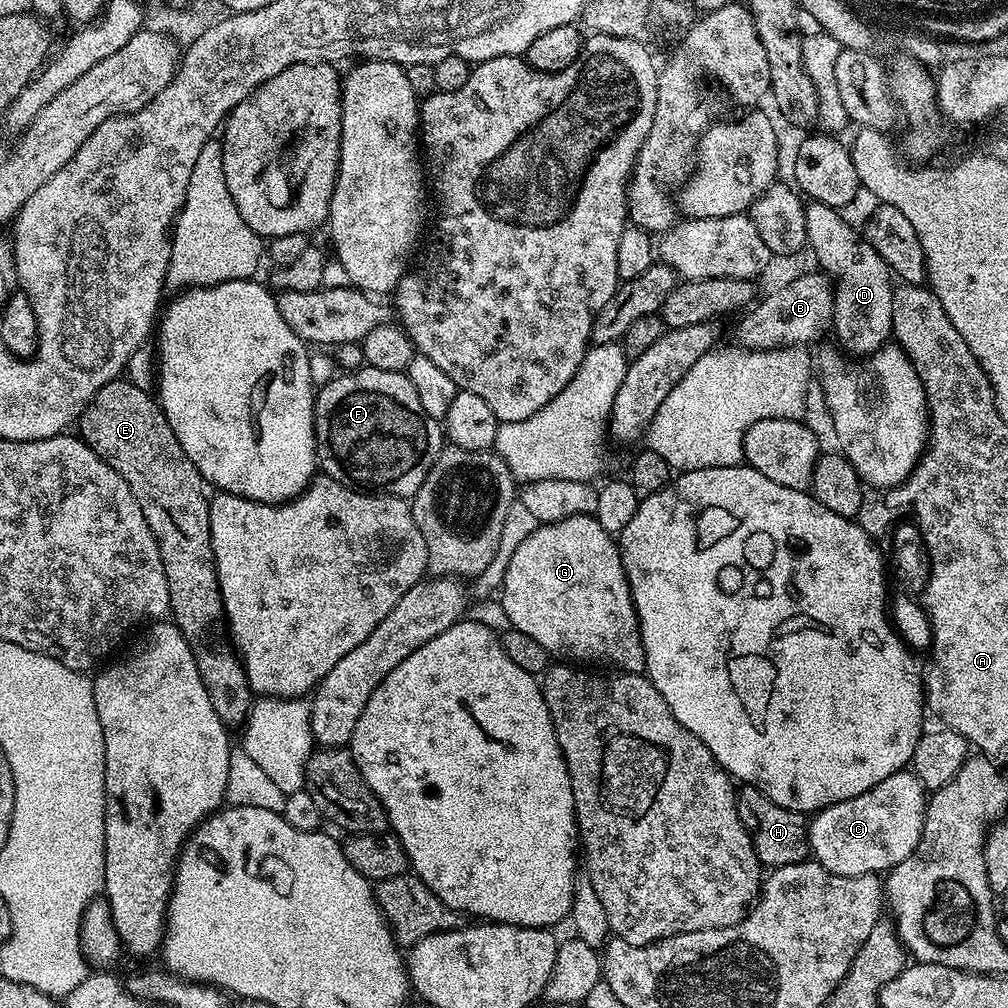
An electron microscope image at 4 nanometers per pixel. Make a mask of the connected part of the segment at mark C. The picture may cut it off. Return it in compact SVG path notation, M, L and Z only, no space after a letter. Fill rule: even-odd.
M911 770L882 778L866 794L832 804L815 813L808 825L811 859L836 876L884 874L916 851L922 838L926 789Z

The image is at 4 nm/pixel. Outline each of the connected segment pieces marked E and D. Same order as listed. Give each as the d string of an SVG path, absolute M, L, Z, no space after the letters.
M126 378L114 379L94 394L79 418L78 435L90 446L90 450L94 450L94 454L98 454L98 458L122 474L126 486L130 486L130 494L134 494L138 506L142 506L146 526L150 526L162 554L162 570L166 570L166 586L170 590L171 619L189 644L199 645L199 640L206 639L208 631L216 623L221 623L224 603L220 597L214 550L210 542L210 492L198 466L186 458L186 450L182 450L174 430L170 430L170 422L166 422L159 399L151 391L134 386Z
M809 203L805 207L807 247L816 255L819 271L834 281L832 322L840 344L856 358L865 358L893 339L894 275L857 229L840 217L837 209Z

